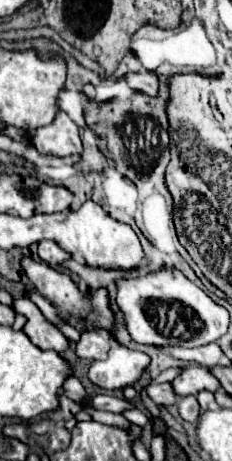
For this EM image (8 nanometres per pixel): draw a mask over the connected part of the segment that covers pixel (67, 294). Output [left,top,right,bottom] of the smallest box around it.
[20,255,114,333]

